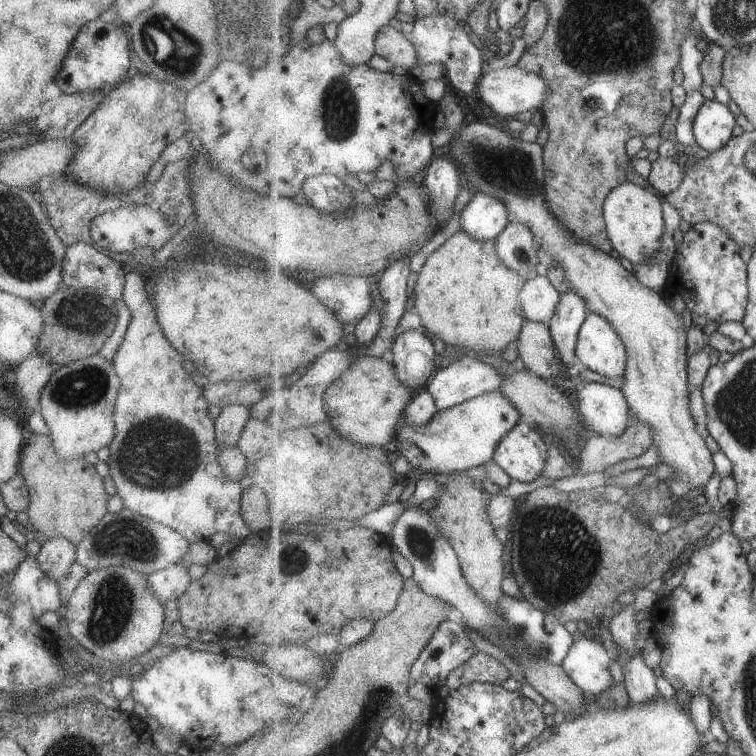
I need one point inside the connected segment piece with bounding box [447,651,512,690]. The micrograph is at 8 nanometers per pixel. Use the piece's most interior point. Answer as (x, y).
(482, 667)

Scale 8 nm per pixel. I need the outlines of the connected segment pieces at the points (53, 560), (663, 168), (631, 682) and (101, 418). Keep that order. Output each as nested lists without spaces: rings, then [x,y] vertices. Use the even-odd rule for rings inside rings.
[[[49,538],[41,546],[36,560],[44,574],[59,583],[60,578],[70,574],[75,562],[76,547],[66,538]]]
[[[660,156],[653,162],[652,176],[649,178],[661,195],[668,196],[678,190],[685,181],[686,168],[680,166],[680,159]]]
[[[643,653],[632,658],[630,666],[624,668],[625,684],[629,689],[632,703],[648,704],[660,696],[658,690],[658,676],[648,666]]]
[[[100,354],[68,362],[52,373],[40,394],[38,411],[49,428],[49,435],[60,458],[72,460],[78,456],[86,456],[90,452],[98,452],[102,446],[110,446],[116,432],[114,413],[119,390],[120,380],[114,370],[114,364]]]

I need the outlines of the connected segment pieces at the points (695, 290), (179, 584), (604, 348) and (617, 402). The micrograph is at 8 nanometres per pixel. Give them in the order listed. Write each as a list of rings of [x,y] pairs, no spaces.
[[[714,222],[692,226],[674,259],[677,272],[672,278],[683,289],[680,294],[684,295],[696,326],[703,330],[710,321],[719,325],[728,321],[744,322],[751,297],[749,263],[744,260],[742,247],[730,230]]]
[[[184,562],[170,564],[168,568],[154,572],[148,577],[148,584],[154,591],[154,596],[163,604],[179,599],[192,581]]]
[[[589,313],[580,331],[578,356],[588,369],[607,377],[625,376],[628,346],[606,316]]]
[[[592,382],[579,389],[577,398],[591,434],[622,436],[632,425],[630,404],[622,389]]]

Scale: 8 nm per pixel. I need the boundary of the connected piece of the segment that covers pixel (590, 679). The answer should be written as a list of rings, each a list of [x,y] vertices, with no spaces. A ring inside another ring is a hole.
[[[586,634],[573,643],[564,668],[589,696],[600,696],[616,684],[610,670],[615,659],[605,643]]]

